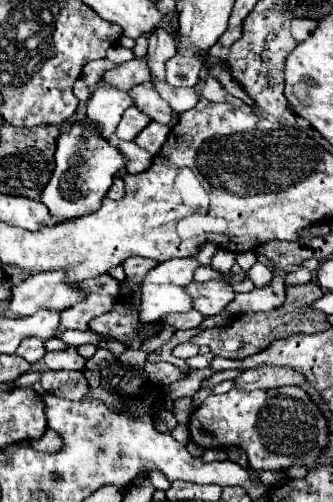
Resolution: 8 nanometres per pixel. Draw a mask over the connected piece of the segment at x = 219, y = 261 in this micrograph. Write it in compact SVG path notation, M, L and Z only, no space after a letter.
M218 249L218 253L212 257L210 267L212 267L214 271L218 271L218 273L228 273L230 267L236 263L234 257L236 257L236 255L230 253L230 251L226 251L226 249Z

